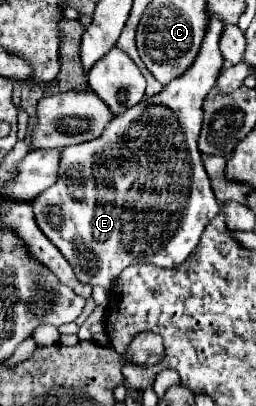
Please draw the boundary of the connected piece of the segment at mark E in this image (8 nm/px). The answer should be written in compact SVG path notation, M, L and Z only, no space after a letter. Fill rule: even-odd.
M210 18L200 54L188 72L166 84L160 94L144 98L140 104L116 116L100 138L64 148L58 182L32 200L40 230L72 264L74 274L82 284L110 290L120 272L132 264L154 264L164 270L178 268L192 254L210 220L220 212L220 204L216 202L198 150L198 136L204 118L202 102L214 86L224 62L218 50L222 30L224 22Z

